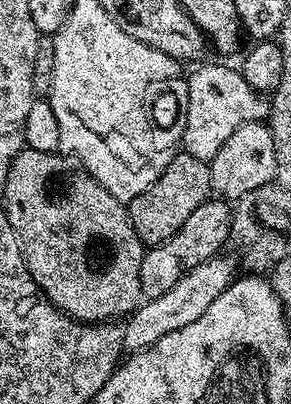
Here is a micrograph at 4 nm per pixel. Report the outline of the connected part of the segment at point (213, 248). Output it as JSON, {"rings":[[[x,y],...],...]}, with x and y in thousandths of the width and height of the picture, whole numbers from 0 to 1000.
{"rings":[[[759,493],[701,498],[684,512],[670,512],[667,527],[629,552],[629,562],[615,562],[615,572],[601,572],[601,582],[588,582],[588,592],[502,614],[498,639],[478,661],[485,723],[502,738],[543,735],[560,730],[560,720],[588,720],[588,710],[601,710],[601,700],[615,700],[629,681],[770,619],[759,614],[784,587],[790,594],[801,567],[801,530],[790,510],[773,507],[784,505]]]}

